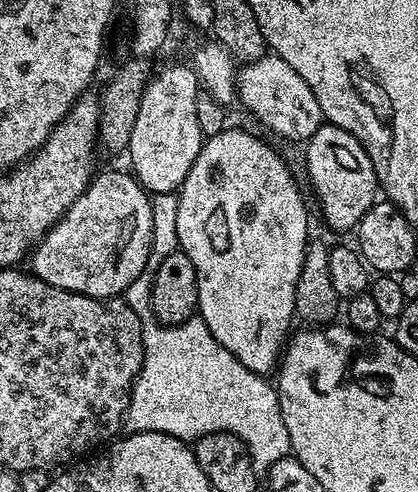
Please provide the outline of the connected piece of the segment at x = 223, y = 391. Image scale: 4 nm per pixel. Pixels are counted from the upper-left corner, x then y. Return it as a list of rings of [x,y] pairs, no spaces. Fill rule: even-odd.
[[[148,318],[143,321],[144,325],[144,361],[140,367],[139,374],[136,375],[136,381],[132,384],[132,393],[128,399],[128,409],[124,411],[124,422],[122,425],[125,433],[129,432],[161,432],[162,434],[170,434],[176,440],[185,442],[195,442],[202,436],[208,436],[212,433],[227,432],[230,435],[237,436],[244,443],[248,450],[249,457],[252,460],[252,467],[257,473],[267,473],[268,469],[274,466],[281,458],[289,455],[292,451],[290,446],[290,434],[286,434],[286,422],[282,422],[282,410],[280,409],[280,393],[275,387],[272,388],[267,384],[265,377],[259,372],[250,370],[238,358],[234,358],[234,354],[230,354],[230,350],[226,350],[226,346],[222,346],[218,342],[218,338],[214,338],[214,334],[210,334],[210,330],[206,326],[206,322],[199,318],[183,320],[181,324],[161,324],[155,319]]]

